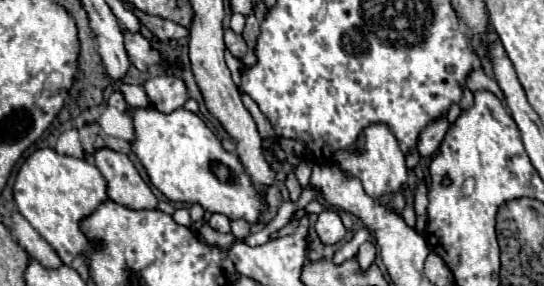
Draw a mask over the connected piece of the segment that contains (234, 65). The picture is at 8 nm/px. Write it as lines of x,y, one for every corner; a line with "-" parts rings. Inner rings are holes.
225,50
225,62
232,74
234,84
238,89
241,89
241,73
243,65
240,60
236,59
228,50

